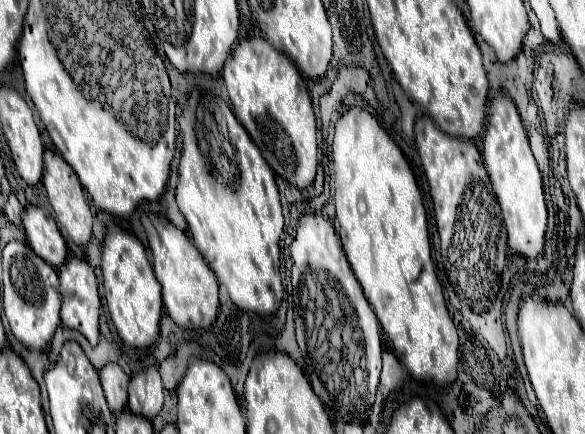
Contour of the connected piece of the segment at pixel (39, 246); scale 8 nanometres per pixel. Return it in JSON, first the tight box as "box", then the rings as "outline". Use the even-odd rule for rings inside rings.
{"box":[22,206,68,268],"outline":[[[28,206],[24,210],[22,226],[26,230],[28,246],[52,268],[60,268],[66,262],[68,248],[66,242],[46,208]]]}

